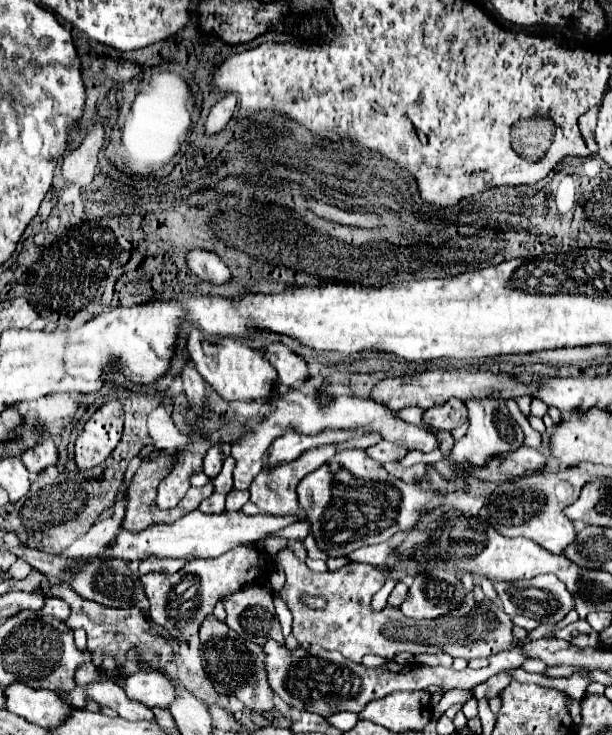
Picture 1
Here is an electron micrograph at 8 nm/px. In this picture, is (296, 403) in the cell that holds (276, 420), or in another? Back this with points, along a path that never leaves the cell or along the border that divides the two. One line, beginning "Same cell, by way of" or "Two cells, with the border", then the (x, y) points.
Same cell, by way of (286, 410)

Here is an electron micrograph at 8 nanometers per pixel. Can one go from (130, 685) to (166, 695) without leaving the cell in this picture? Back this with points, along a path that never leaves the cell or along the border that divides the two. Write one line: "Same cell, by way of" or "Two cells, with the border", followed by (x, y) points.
Same cell, by way of (149, 688)

